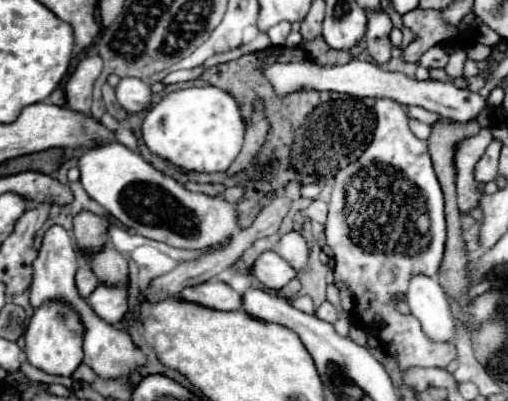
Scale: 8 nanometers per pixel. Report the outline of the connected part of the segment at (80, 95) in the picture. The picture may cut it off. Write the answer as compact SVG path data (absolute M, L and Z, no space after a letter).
M88 55L76 63L76 67L66 77L66 85L64 85L70 109L90 115L92 89L94 89L94 81L98 79L100 73L102 73L100 55Z

